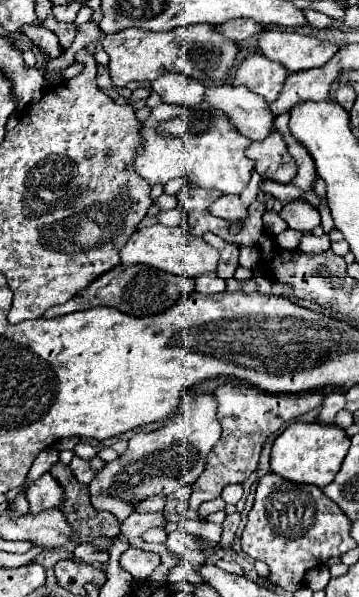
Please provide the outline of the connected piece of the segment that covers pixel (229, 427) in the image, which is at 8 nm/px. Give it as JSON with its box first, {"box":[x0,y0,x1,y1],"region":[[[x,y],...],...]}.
{"box":[190,382,324,510],"region":[[[224,382],[216,390],[218,400],[218,420],[222,424],[222,438],[216,444],[216,448],[210,452],[206,470],[202,476],[192,484],[192,498],[190,506],[198,510],[198,506],[206,500],[214,500],[220,496],[222,488],[232,482],[244,482],[258,466],[260,450],[266,442],[266,438],[274,432],[278,432],[284,424],[292,422],[294,418],[300,418],[312,408],[318,408],[324,400],[322,392],[314,390],[300,396],[278,396],[262,392],[256,386],[250,384],[238,384],[238,382]]]}

